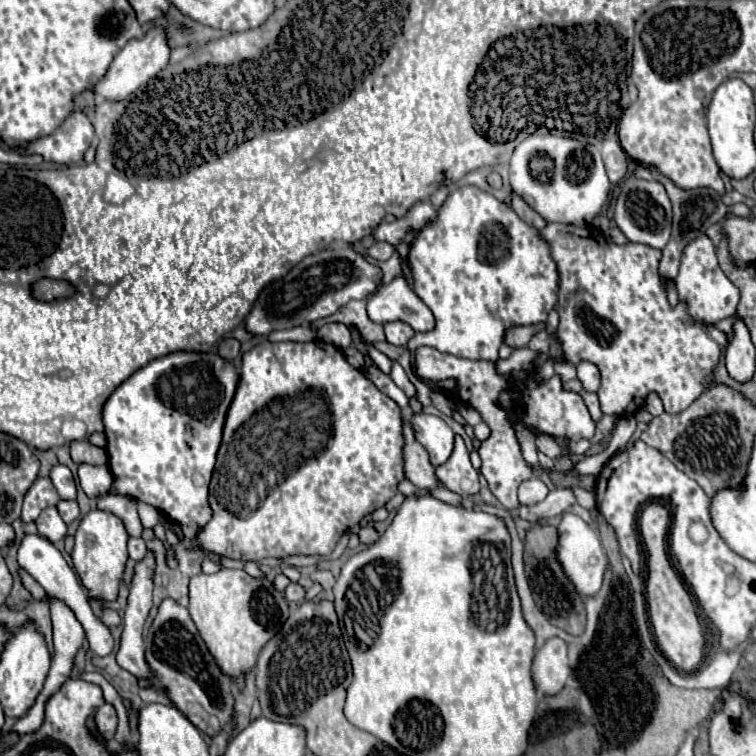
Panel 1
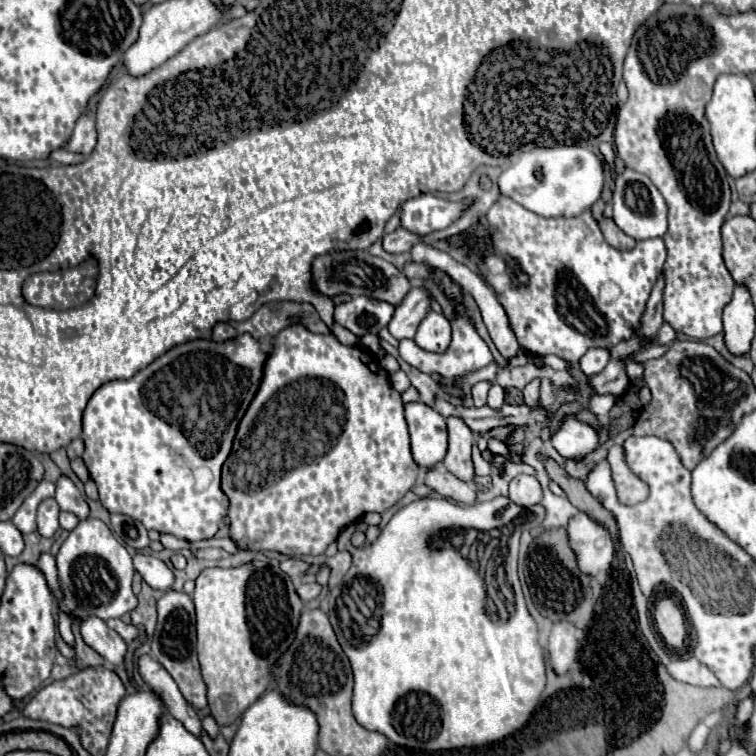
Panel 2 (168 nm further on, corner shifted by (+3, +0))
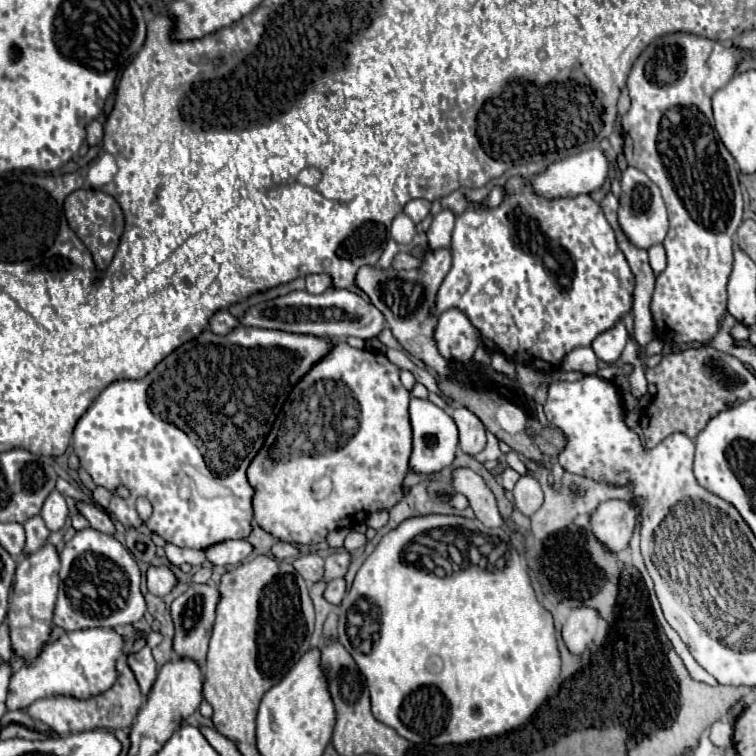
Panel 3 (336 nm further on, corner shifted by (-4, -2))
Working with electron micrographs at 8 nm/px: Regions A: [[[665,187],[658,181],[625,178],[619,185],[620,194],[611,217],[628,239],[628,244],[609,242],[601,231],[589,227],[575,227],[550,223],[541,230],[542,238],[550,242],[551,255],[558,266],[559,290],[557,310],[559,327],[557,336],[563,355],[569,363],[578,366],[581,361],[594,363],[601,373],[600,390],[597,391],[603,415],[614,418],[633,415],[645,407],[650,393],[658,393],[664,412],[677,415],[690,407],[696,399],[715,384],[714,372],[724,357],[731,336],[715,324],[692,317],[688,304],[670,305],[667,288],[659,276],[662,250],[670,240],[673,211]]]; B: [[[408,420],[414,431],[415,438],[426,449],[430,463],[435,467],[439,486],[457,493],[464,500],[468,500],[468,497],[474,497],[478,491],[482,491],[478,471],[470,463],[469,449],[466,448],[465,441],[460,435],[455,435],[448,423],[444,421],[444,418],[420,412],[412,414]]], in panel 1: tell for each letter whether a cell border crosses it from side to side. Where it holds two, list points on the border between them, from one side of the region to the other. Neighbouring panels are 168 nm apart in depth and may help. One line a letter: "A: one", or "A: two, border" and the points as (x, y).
A: two, border (629, 242), (639, 242), (660, 249)
B: two, border (455, 435), (449, 456), (442, 464), (435, 467)

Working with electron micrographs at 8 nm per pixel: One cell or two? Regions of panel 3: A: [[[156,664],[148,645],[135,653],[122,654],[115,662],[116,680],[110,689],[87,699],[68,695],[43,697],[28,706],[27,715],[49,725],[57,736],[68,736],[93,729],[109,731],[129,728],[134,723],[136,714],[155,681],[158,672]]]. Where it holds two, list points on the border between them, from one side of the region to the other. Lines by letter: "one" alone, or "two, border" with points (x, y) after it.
A: two, border (127, 655), (126, 663), (135, 678), (143, 698)

